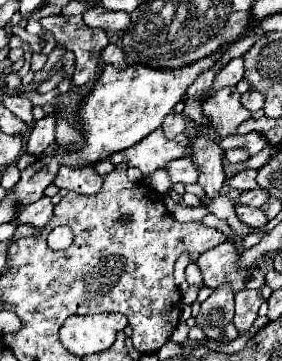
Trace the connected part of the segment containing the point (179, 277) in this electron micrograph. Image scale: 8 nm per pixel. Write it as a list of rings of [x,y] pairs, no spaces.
[[[186,253],[180,255],[174,265],[174,280],[180,291],[188,288],[189,284],[186,282],[185,269],[189,264],[189,256]]]

